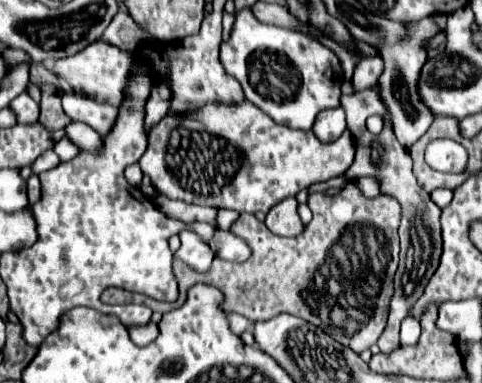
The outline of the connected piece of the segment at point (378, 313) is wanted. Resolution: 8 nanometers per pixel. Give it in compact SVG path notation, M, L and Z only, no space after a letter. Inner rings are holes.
M353 182L347 184L336 196L328 196L325 193L311 193L307 205L313 211L311 223L305 227L305 231L299 237L283 239L273 235L265 223L257 221L251 213L241 213L241 217L235 221L231 231L239 237L243 237L253 255L245 263L229 263L215 257L211 269L203 275L183 261L173 261L173 273L179 281L179 297L177 303L181 305L185 301L185 295L189 287L197 283L207 283L223 291L225 311L241 313L251 321L265 321L279 313L291 313L305 321L313 321L319 329L323 329L327 335L331 335L341 345L353 349L355 353L361 353L377 343L381 337L385 325L387 325L387 313L389 313L389 301L393 295L393 275L397 271L399 263L399 237L397 229L400 224L401 206L399 203L386 195L375 198L365 197ZM345 285L355 287L355 303L339 303L333 299L331 293L337 289L337 297L343 295L343 291L351 293Z

